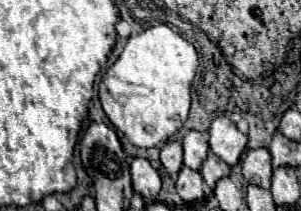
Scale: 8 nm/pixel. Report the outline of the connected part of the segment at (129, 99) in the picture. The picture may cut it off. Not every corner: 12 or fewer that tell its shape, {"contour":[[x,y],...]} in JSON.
{"contour":[[164,23],[130,37],[99,85],[136,147],[188,119],[195,47]]}

